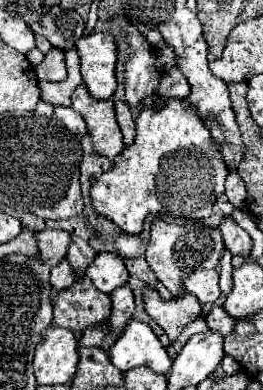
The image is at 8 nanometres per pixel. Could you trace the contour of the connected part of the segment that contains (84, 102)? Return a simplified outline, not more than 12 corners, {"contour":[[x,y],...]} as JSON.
{"contour":[[80,84],[72,108],[88,126],[94,154],[114,160],[124,148],[114,102]]}

